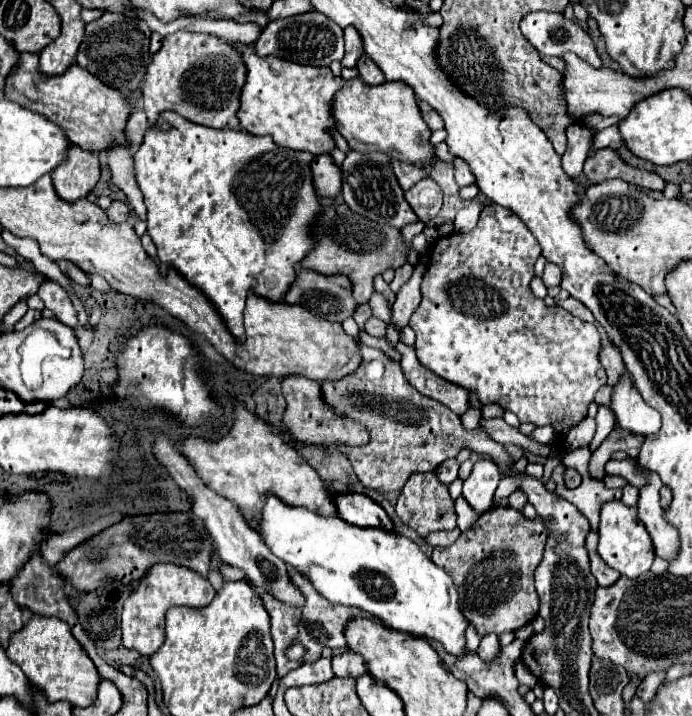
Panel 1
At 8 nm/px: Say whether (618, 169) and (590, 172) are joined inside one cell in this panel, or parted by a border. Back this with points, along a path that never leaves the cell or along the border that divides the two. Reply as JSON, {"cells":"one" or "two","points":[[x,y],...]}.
{"cells":"one","points":[[606,175]]}

